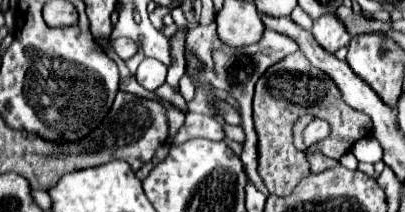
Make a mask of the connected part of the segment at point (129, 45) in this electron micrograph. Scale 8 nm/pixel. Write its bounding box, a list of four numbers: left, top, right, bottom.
[95,38,137,60]

